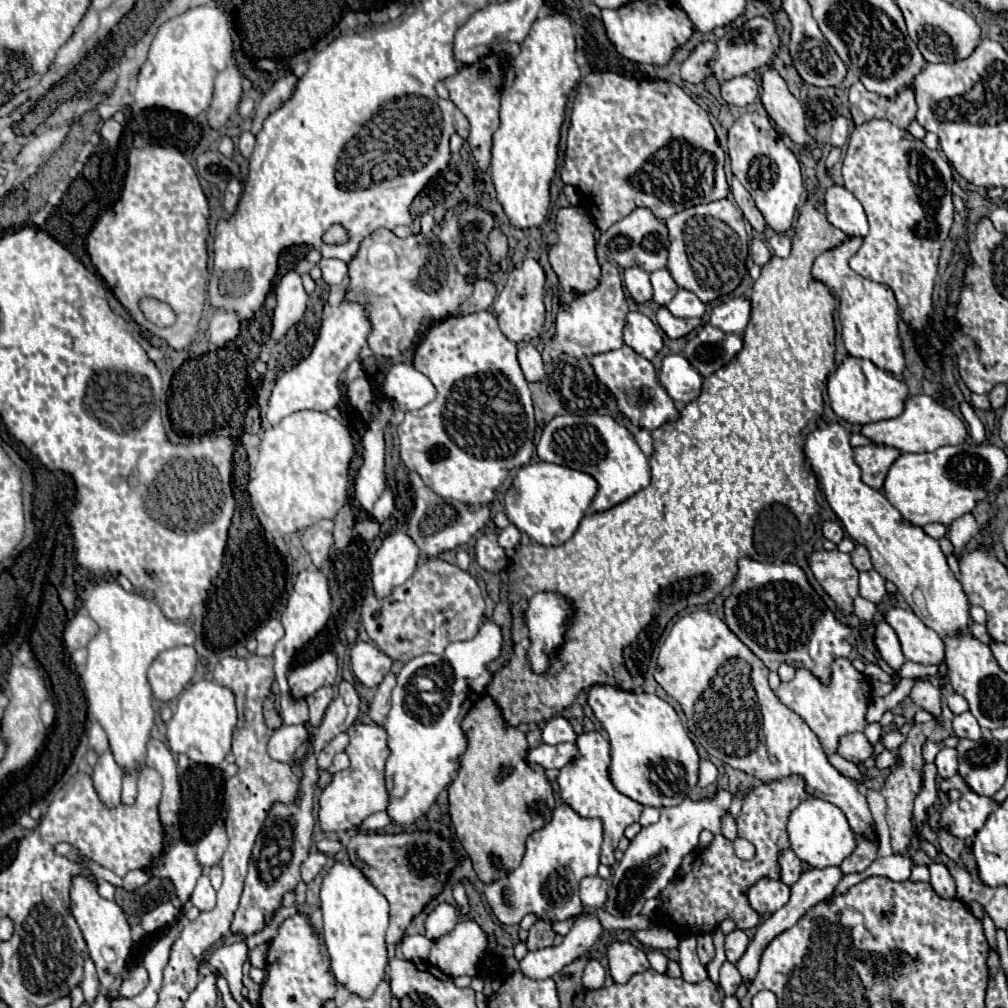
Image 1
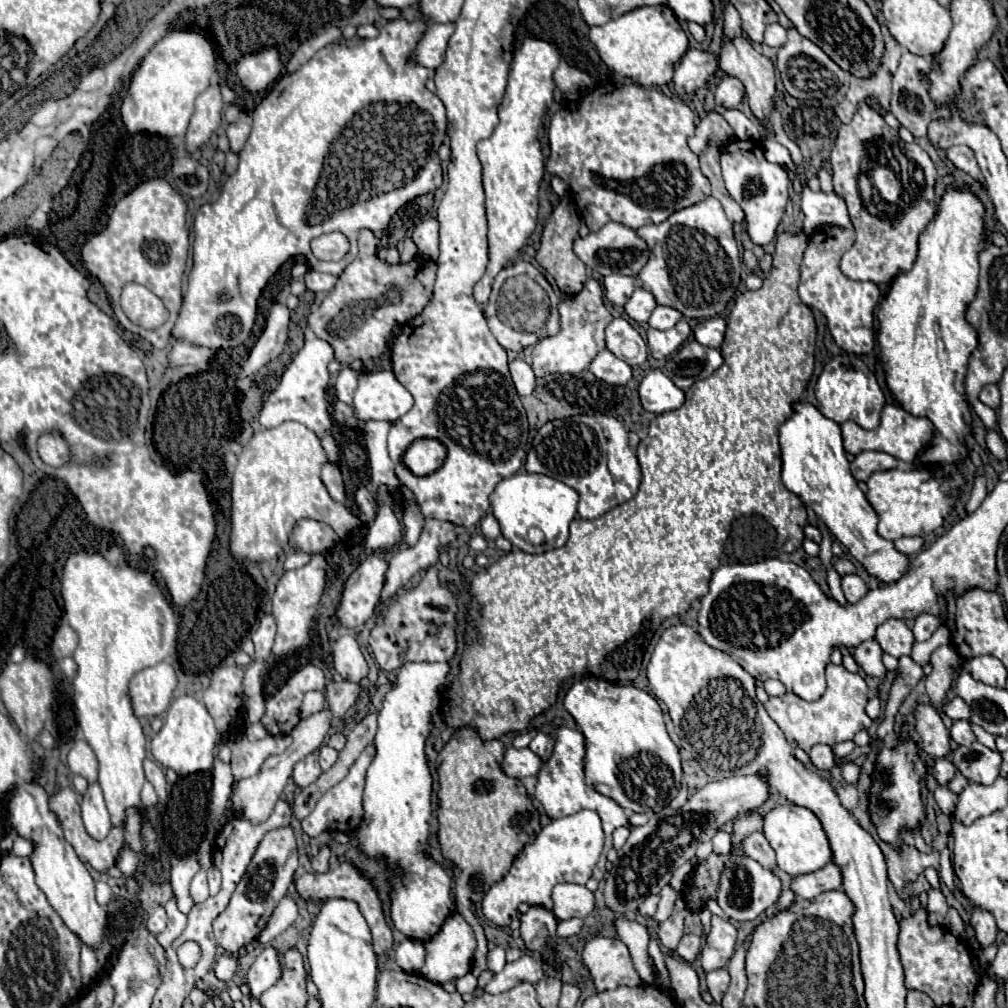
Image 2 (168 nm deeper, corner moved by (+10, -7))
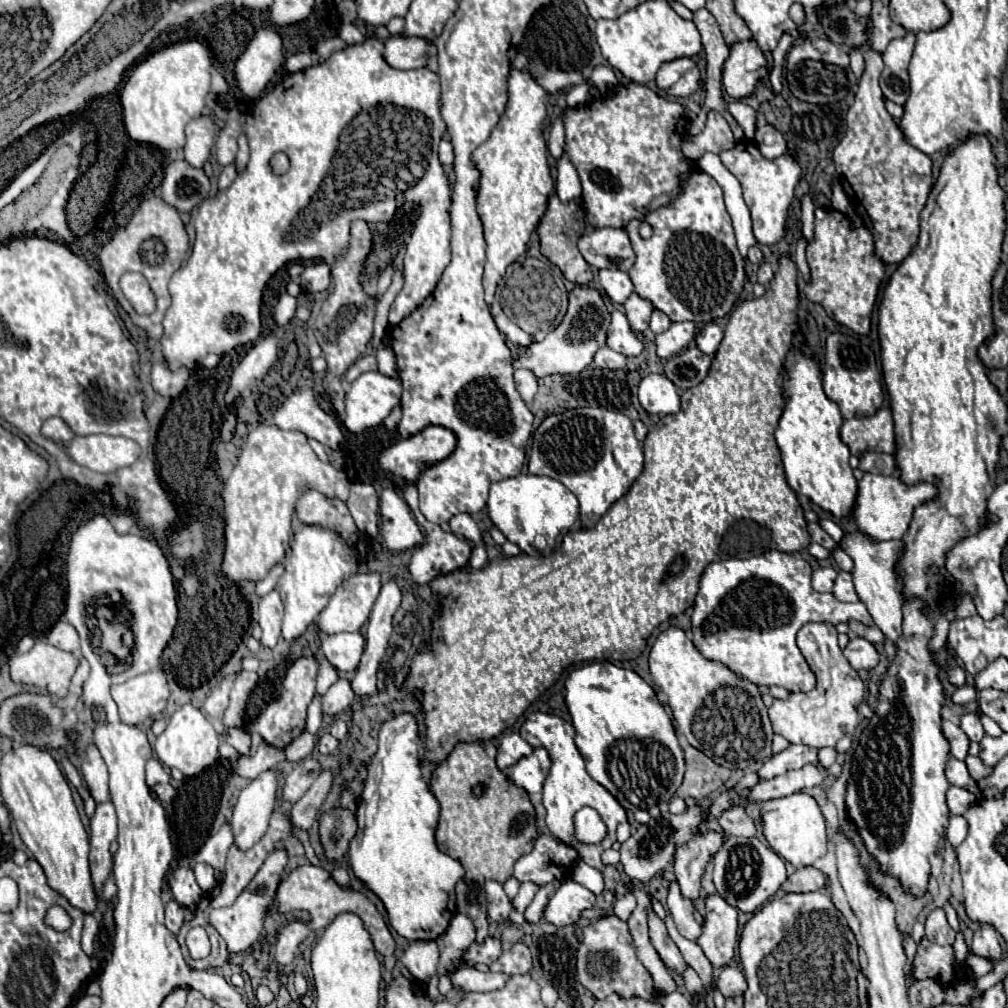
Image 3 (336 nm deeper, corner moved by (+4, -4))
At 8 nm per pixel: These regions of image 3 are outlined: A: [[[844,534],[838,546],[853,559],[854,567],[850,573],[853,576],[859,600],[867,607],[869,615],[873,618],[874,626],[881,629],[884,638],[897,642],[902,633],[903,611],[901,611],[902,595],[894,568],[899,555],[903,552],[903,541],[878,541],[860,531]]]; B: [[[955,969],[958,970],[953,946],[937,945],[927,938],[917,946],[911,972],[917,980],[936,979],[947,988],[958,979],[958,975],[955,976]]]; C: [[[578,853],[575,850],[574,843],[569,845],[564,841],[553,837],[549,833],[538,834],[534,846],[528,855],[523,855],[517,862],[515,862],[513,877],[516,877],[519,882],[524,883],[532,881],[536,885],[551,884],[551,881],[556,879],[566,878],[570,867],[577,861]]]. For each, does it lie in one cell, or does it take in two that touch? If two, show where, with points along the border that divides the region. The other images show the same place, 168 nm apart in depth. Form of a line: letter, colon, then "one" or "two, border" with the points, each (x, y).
A: one
B: one
C: one

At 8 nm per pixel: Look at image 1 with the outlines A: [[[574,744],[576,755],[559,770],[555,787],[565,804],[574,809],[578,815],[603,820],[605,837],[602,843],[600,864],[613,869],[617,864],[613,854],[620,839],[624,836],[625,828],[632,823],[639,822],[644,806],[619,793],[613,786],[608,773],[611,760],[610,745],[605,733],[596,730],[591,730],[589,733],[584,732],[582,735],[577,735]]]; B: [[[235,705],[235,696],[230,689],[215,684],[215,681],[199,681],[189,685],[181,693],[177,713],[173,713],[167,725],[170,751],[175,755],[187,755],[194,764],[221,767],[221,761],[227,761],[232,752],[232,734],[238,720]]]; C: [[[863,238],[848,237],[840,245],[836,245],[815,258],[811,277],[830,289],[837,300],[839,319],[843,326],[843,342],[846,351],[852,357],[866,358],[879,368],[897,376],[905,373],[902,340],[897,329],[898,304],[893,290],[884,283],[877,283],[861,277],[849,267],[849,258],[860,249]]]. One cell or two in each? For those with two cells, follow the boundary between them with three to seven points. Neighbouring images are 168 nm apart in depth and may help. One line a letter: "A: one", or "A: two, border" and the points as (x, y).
A: one
B: one
C: one

